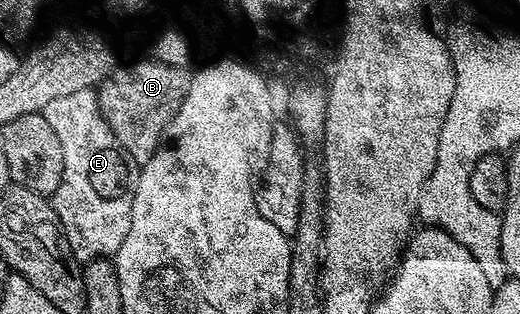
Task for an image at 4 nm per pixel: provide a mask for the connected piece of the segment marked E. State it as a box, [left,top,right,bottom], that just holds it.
[42,89,137,264]

